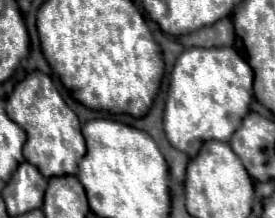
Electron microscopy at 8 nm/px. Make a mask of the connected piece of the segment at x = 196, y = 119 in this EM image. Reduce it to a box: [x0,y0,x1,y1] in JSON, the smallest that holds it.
[164,47,252,157]

